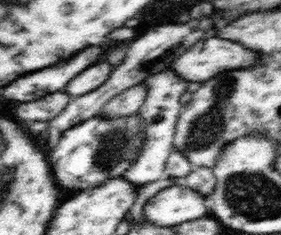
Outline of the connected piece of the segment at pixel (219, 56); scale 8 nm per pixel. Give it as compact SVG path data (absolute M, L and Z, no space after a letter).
M209 38L193 44L185 54L173 60L169 70L175 70L187 82L205 82L220 72L241 66L247 68L256 62L257 58L249 48L221 38Z

